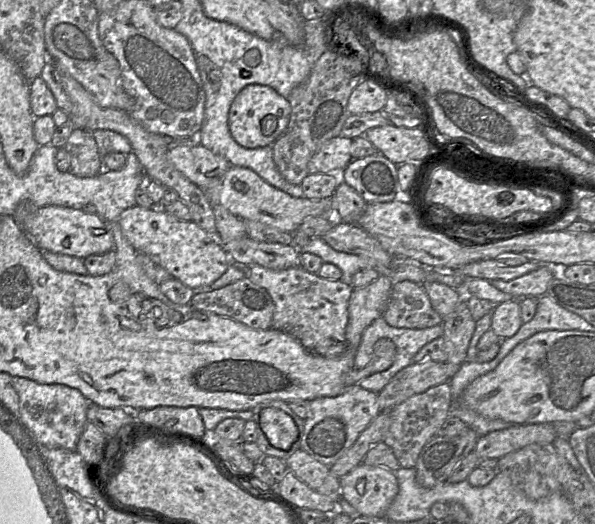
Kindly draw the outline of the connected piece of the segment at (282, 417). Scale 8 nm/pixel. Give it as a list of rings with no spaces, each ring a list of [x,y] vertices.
[[[277,408],[261,411],[260,426],[269,442],[280,449],[289,449],[298,438],[299,430],[295,421]]]

